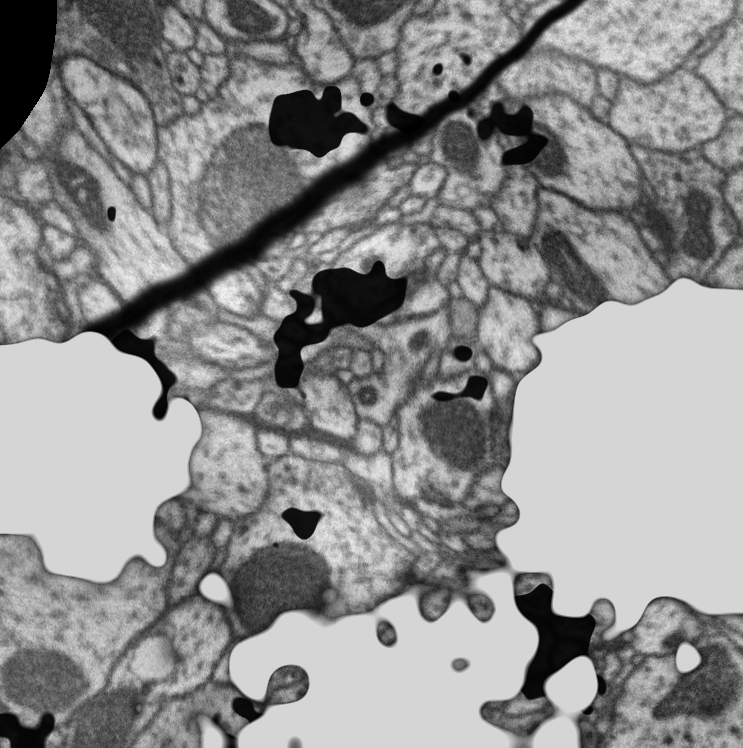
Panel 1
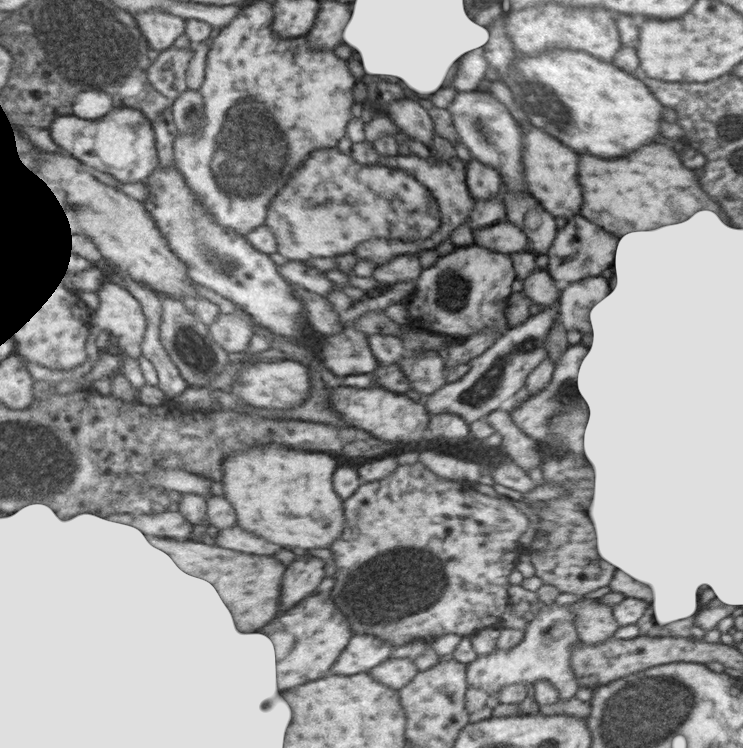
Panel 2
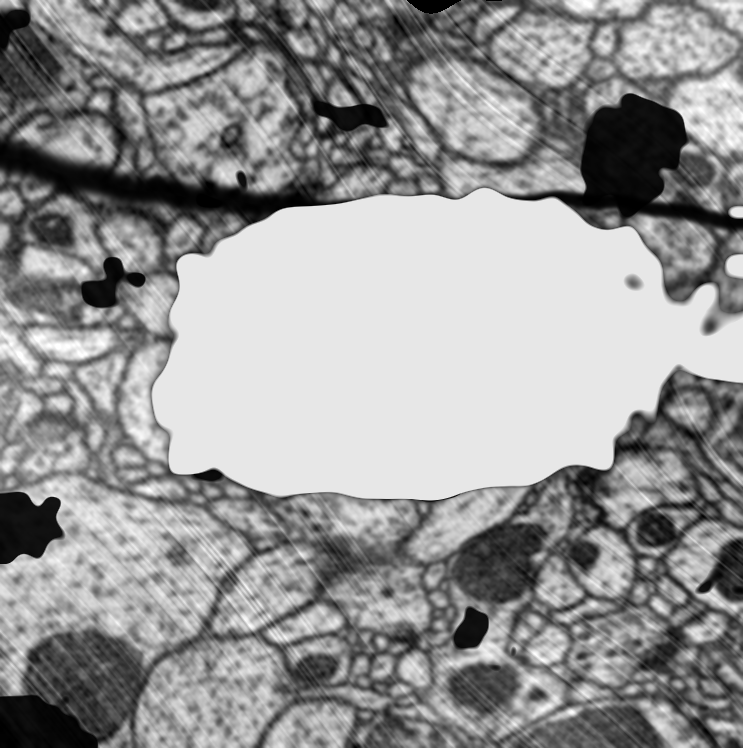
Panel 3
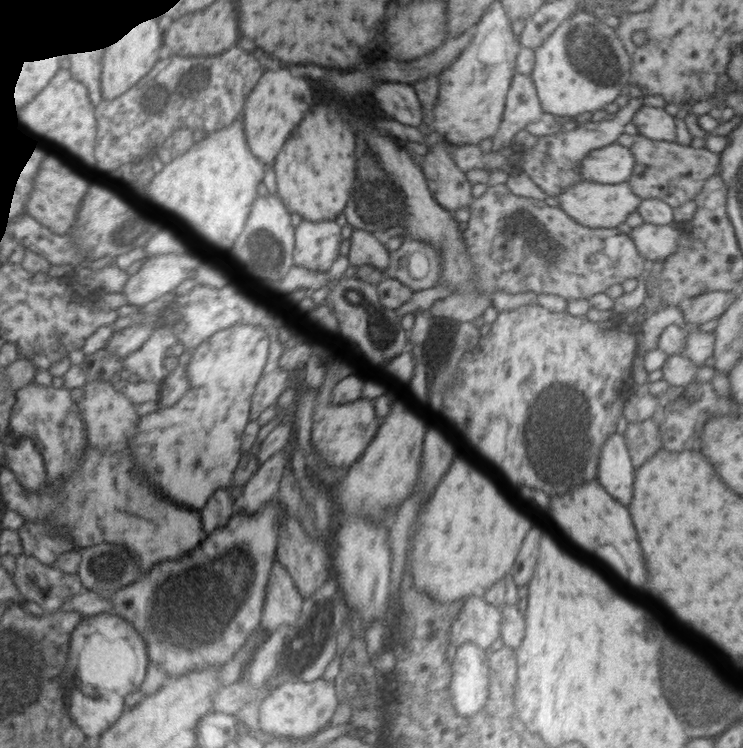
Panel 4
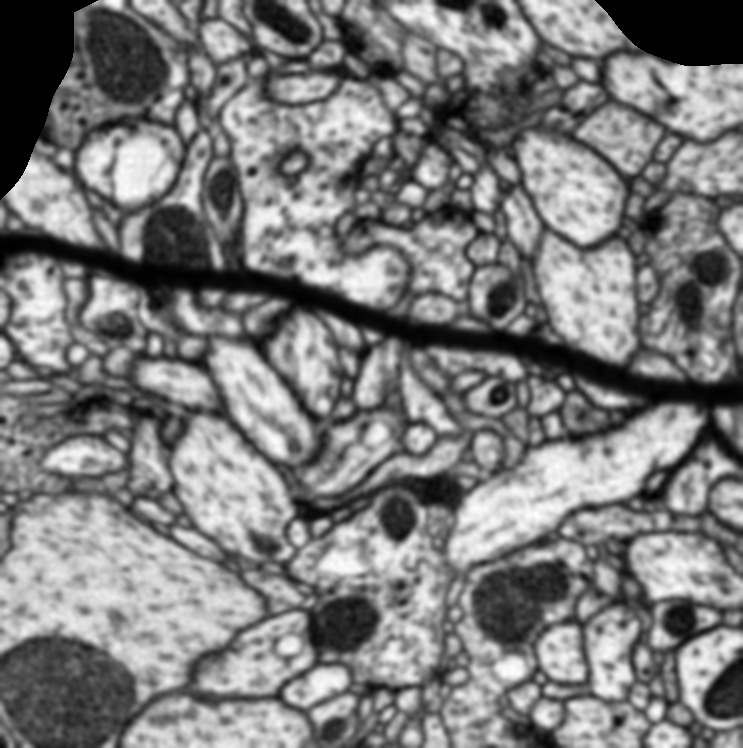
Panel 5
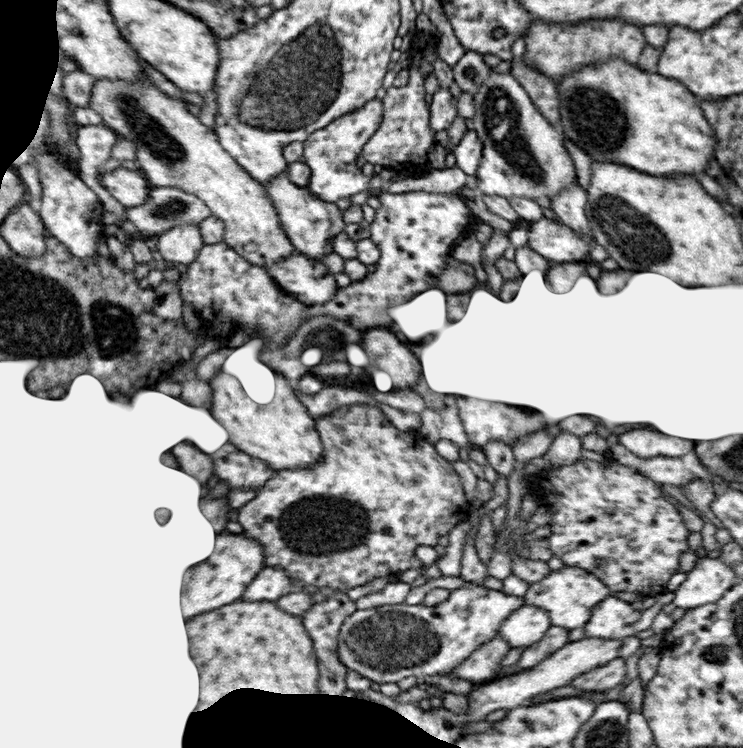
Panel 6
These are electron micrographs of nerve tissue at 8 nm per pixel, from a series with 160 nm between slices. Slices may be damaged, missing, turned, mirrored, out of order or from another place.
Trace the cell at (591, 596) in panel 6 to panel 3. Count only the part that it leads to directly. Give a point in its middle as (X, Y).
(555, 587)

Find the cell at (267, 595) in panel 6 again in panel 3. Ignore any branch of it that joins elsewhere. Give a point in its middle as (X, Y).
(323, 619)

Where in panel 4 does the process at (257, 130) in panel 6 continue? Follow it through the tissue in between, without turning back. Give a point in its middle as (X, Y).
(99, 501)

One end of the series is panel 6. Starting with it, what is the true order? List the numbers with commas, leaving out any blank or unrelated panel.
6, 1, 2, 4, 5, 3

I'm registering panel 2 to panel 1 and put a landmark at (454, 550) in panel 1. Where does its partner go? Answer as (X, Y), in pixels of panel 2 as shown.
(571, 507)

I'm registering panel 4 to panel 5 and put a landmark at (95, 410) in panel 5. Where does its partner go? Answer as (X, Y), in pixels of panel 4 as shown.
(417, 704)

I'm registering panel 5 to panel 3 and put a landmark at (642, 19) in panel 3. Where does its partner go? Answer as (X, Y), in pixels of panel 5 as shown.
(705, 135)

